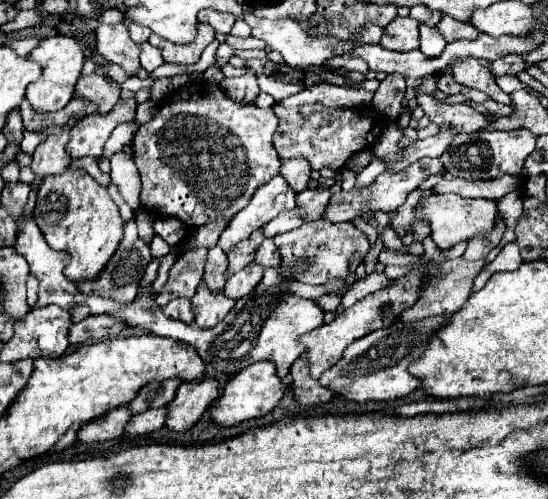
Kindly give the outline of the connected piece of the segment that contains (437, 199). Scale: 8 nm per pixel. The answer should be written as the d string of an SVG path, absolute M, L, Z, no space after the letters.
M429 195L421 205L417 207L417 215L427 219L429 227L433 229L431 237L441 249L451 249L453 245L461 241L469 241L475 235L481 235L485 231L491 231L495 221L499 219L499 209L495 201L489 199L465 199L461 195Z

